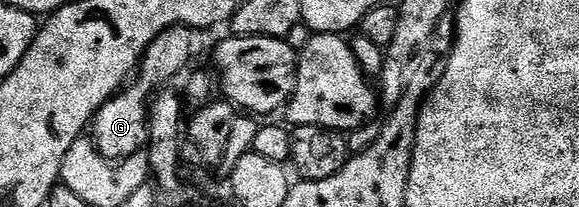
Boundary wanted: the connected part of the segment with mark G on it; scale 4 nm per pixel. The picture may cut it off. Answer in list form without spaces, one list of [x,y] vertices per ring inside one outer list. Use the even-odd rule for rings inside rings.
[[[169,27],[164,29],[146,47],[132,81],[107,101],[97,111],[92,120],[92,142],[104,158],[126,161],[138,150],[147,146],[147,108],[159,89],[165,88],[169,79],[174,79],[186,67],[190,54],[194,51],[194,39],[189,27]]]

